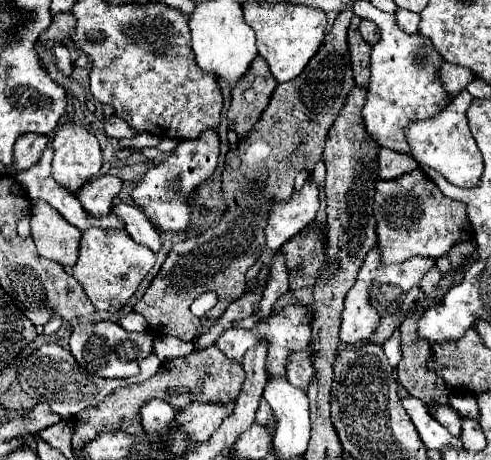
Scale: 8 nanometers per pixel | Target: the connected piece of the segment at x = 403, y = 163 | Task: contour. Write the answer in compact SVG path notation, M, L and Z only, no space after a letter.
M379 149L377 161L379 161L379 177L381 179L395 179L395 177L401 177L403 173L409 173L419 167L413 157L401 155L401 153L395 153L389 149Z

